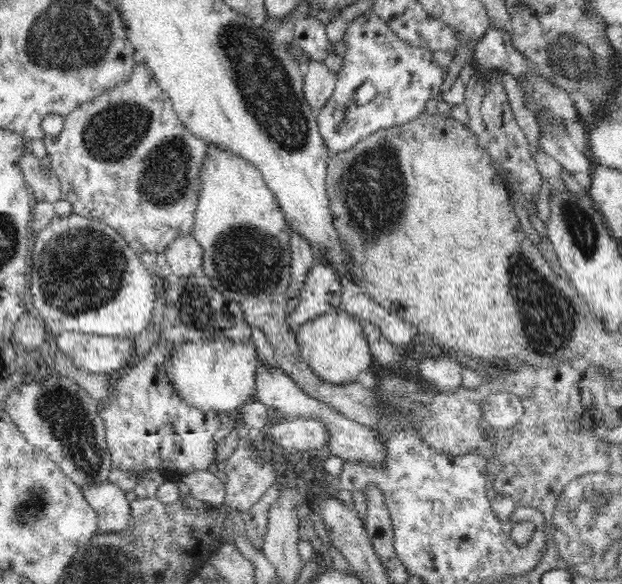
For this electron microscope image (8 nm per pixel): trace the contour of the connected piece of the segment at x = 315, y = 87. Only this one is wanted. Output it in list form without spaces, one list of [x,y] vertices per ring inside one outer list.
[[[310,61],[309,73],[307,73],[303,88],[304,98],[307,100],[308,106],[315,112],[323,109],[325,103],[335,89],[337,83],[337,75],[331,72],[325,61]]]

